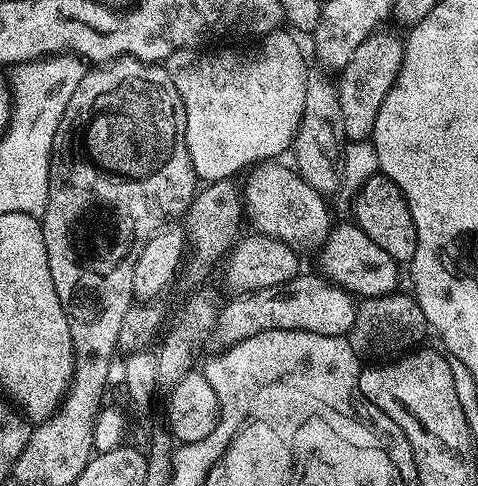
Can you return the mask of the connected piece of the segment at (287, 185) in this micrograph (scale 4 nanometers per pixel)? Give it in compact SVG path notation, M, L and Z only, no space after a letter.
M265 162L259 166L253 167L248 178L248 185L243 185L242 191L246 201L246 216L257 233L265 236L273 236L282 242L286 242L286 246L290 246L294 251L301 254L307 252L319 253L326 246L328 234L330 231L330 223L328 224L328 208L330 212L330 204L328 204L321 193L314 191L302 177L300 173L288 168L284 162Z

